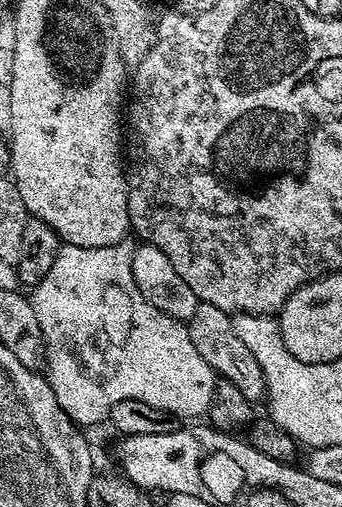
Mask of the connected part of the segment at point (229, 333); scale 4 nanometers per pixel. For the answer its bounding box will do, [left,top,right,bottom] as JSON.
[187,304,265,402]

